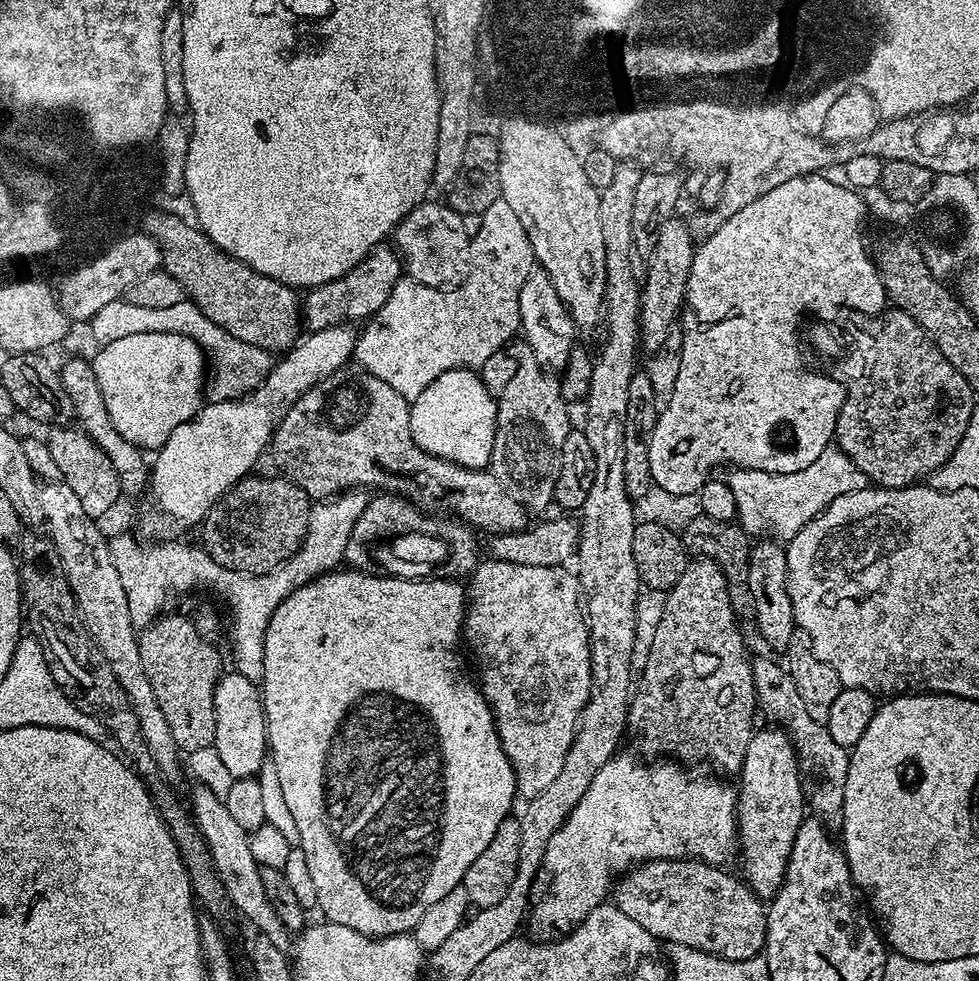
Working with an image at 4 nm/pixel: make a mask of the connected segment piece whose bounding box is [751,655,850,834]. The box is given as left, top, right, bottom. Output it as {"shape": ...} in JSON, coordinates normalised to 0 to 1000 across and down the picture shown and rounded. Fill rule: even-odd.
{"shape":[[[769,668],[767,675],[775,725],[779,729],[781,726],[793,737],[790,739],[805,747],[805,753],[813,764],[813,775],[817,778],[821,810],[828,831],[837,836],[847,849],[857,849],[862,834],[867,764],[856,760],[856,756],[848,752],[845,741],[839,735],[832,734],[827,724],[823,724],[823,716],[819,716],[819,707],[815,707],[811,691],[798,674],[796,677],[784,669]]]}

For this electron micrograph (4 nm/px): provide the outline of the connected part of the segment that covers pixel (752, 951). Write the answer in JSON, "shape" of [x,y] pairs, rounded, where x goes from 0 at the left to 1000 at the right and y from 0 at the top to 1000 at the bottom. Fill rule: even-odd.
{"shape":[[[663,876],[651,889],[648,901],[627,914],[629,926],[639,936],[648,936],[664,953],[685,963],[727,962],[726,969],[744,979],[777,973],[782,966],[785,939],[776,923],[777,914],[755,892],[747,893],[727,881],[707,876]]]}

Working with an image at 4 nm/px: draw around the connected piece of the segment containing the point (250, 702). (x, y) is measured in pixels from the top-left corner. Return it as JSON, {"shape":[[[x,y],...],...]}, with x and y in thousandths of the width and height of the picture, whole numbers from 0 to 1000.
{"shape":[[[243,683],[230,684],[219,703],[221,729],[221,768],[239,793],[255,793],[265,788],[276,762],[274,736],[270,728],[270,710],[263,694]]]}

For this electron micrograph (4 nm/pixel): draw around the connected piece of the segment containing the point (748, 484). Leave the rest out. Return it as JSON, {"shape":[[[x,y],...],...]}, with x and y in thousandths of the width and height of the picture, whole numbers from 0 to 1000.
{"shape":[[[848,455],[827,475],[819,479],[811,479],[811,483],[795,483],[787,481],[777,484],[775,481],[764,481],[760,497],[764,506],[776,517],[778,525],[784,529],[784,534],[798,546],[798,551],[810,550],[828,532],[834,525],[841,522],[852,512],[852,508],[863,506],[888,496],[889,490],[872,471],[868,471],[865,463],[853,455]]]}

